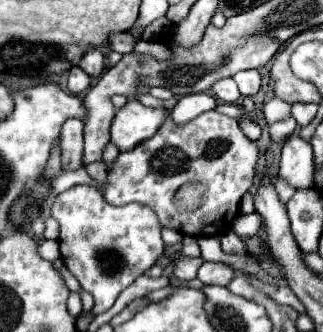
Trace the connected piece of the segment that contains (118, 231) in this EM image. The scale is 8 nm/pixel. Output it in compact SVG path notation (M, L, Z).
M73 186L61 192L51 206L51 216L61 224L59 234L61 260L67 266L67 270L79 280L81 288L93 296L95 306L91 308L91 312L95 316L109 310L115 298L121 294L121 290L125 290L129 284L133 284L135 278L145 274L163 254L161 224L151 208L143 204L127 204L119 208L111 206L107 204L107 200L103 200L103 194L91 186Z

